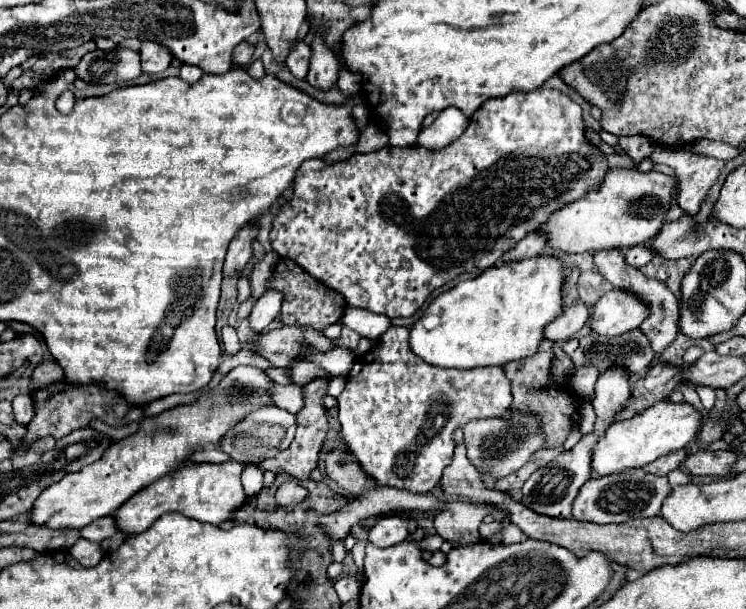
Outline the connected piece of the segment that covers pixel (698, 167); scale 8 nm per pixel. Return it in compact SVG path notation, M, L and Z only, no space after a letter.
M655 147L649 159L655 164L665 164L675 169L675 175L681 185L677 203L687 213L697 213L701 203L707 199L709 189L717 183L725 161L693 155L681 147Z

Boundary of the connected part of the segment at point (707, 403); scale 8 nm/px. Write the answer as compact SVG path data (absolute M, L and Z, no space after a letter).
M709 385L697 386L696 392L700 397L703 407L710 411L711 407L715 405L717 399L717 395L715 395L715 389L713 389L713 387L709 387Z

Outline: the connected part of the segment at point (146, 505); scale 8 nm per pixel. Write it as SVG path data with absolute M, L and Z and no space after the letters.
M237 461L227 463L189 463L185 469L179 469L177 473L171 473L169 477L161 477L161 481L155 481L153 485L147 485L141 489L141 493L135 493L121 509L117 509L115 519L123 533L141 533L149 529L153 521L157 521L161 515L179 511L191 519L207 521L221 525L223 521L229 521L233 513L245 503L247 495L241 485L241 471L243 465Z

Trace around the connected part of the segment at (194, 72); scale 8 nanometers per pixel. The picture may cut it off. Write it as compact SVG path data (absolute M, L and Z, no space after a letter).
M187 63L181 65L181 79L185 79L187 83L197 83L201 79L201 75L203 75L203 71L197 69L197 65L187 65Z

